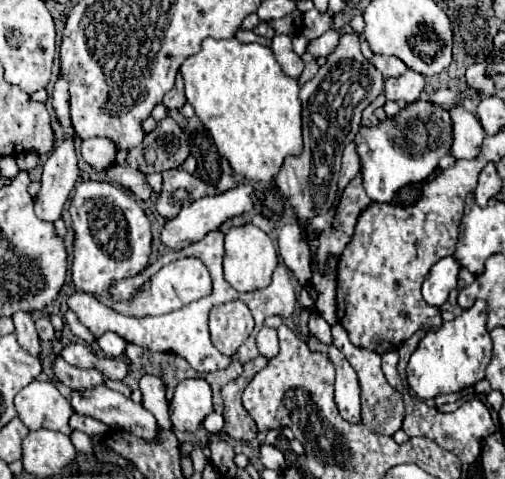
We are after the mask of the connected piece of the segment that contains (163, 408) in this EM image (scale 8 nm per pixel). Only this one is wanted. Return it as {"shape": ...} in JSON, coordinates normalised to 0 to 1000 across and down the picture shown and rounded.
{"shape":[[[283,785],[275,797],[275,810],[283,818],[283,848],[303,860],[311,873],[311,885],[323,898],[339,898],[339,877],[331,864],[331,835],[327,835],[327,802],[311,785]]]}

